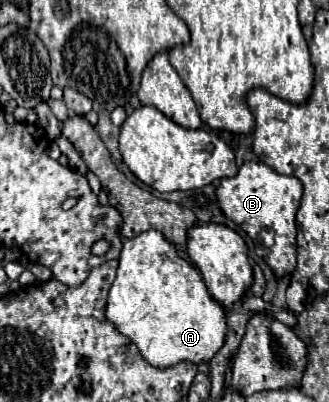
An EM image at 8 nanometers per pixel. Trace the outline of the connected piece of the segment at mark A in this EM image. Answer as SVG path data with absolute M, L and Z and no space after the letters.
M158 230L142 232L140 236L124 242L118 274L108 294L106 318L122 336L130 338L136 344L140 356L156 368L168 368L184 360L194 364L208 362L222 348L222 342L226 338L226 320L222 306L208 294L200 272L188 260L180 258L176 246L168 242Z

